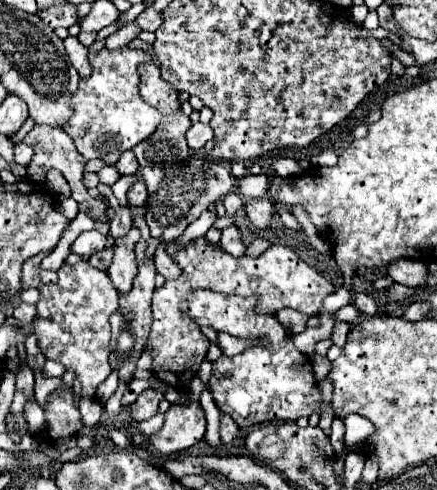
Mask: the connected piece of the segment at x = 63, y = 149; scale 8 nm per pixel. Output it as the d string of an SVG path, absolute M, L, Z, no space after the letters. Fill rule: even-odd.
M33 127L33 131L27 133L27 137L23 139L23 143L29 145L29 147L33 147L33 151L35 151L35 155L33 155L33 159L31 159L29 167L27 167L27 173L29 173L31 181L41 181L41 171L59 169L65 175L65 179L69 181L71 189L73 189L73 199L77 203L89 201L91 203L91 211L89 211L91 217L101 217L103 215L105 205L99 203L99 201L95 201L95 199L91 199L89 193L87 193L87 187L83 185L83 169L85 169L87 161L85 161L83 155L79 155L79 151L75 149L71 137L63 129L55 129L55 127Z

